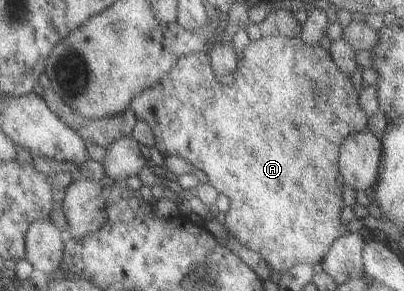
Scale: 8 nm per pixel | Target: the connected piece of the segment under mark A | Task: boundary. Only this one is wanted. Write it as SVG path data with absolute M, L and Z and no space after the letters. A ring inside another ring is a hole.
M264 36L256 38L255 40L249 39L243 52L241 52L241 58L237 61L235 70L231 72L231 76L235 78L233 84L229 86L221 86L213 80L213 71L210 67L208 59L205 57L206 52L201 53L189 53L183 56L179 56L173 64L173 68L169 68L161 80L157 80L153 86L145 88L145 92L137 94L130 102L130 109L133 111L133 116L136 120L143 120L147 122L147 126L151 128L154 136L154 146L162 154L177 155L183 160L186 160L191 166L197 168L205 174L207 182L213 186L219 194L227 196L229 198L229 206L227 210L223 212L222 224L227 232L228 236L231 236L233 240L237 240L241 246L249 248L263 257L263 260L267 262L271 271L278 272L280 275L285 273L285 270L289 270L293 264L311 264L316 267L319 264L325 250L329 244L333 242L337 237L343 236L347 230L346 224L343 224L339 220L339 214L341 208L344 206L343 199L341 198L341 188L343 188L343 180L337 170L337 154L340 144L344 142L345 138L362 131L369 118L361 110L357 102L357 95L359 89L355 89L349 75L341 74L329 53L321 49L318 43L305 44L297 36Z

